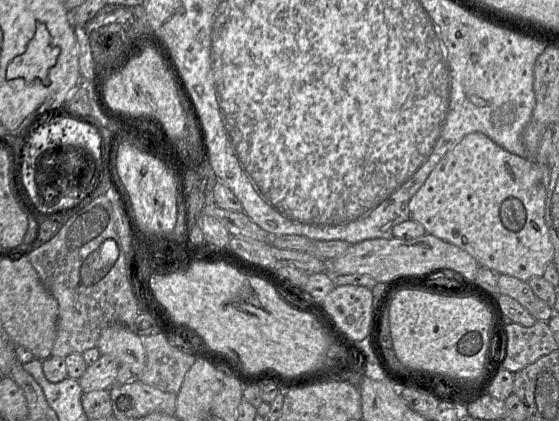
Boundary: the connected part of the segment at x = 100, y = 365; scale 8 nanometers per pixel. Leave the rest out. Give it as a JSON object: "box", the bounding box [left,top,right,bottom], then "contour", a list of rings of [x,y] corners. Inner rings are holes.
{"box":[78,354,120,393],"contour":[[[103,354],[92,365],[87,366],[78,380],[84,393],[94,390],[109,390],[114,384],[120,363],[110,355]]]}

